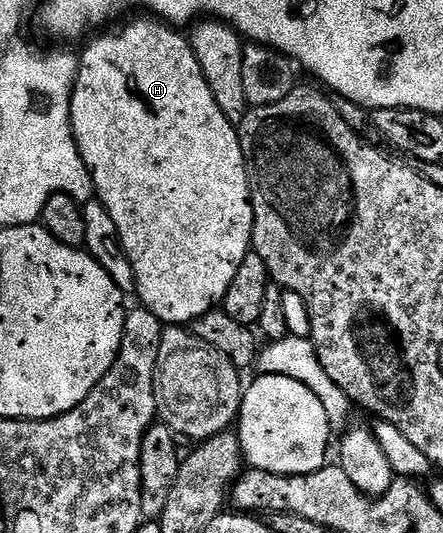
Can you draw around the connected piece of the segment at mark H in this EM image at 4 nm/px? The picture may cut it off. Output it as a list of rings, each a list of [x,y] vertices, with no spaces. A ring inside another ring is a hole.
[[[153,17],[137,18],[141,19],[127,24],[122,31],[117,31],[114,35],[90,38],[84,44],[85,52],[80,52],[79,55],[77,80],[71,97],[71,125],[79,153],[93,178],[96,198],[105,206],[107,213],[111,213],[115,229],[119,229],[121,247],[131,261],[131,269],[135,273],[135,295],[136,298],[141,298],[138,299],[140,306],[155,313],[155,317],[159,317],[163,325],[189,325],[220,304],[221,298],[227,293],[235,273],[239,270],[239,265],[243,265],[243,257],[251,253],[253,198],[249,192],[249,174],[245,168],[238,128],[231,121],[227,121],[227,117],[223,117],[223,112],[219,110],[219,105],[215,105],[215,97],[211,97],[211,89],[203,77],[203,69],[199,69],[199,61],[195,61],[195,53],[188,38],[184,34],[180,35],[177,32],[180,30],[174,29],[164,21],[158,21]]]

